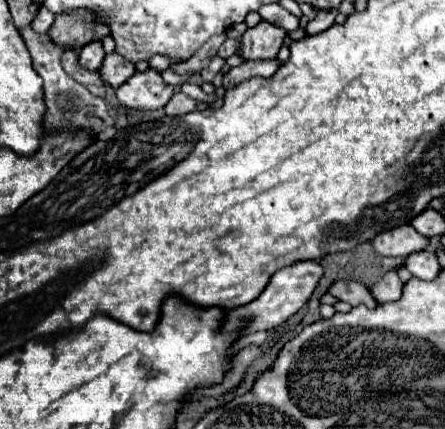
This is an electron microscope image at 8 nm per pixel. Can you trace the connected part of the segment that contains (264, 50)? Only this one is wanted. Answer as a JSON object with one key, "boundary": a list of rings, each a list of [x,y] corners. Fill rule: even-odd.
{"boundary":[[[262,20],[258,26],[248,28],[240,38],[242,44],[242,58],[244,60],[264,60],[276,58],[278,50],[286,38],[286,30]]]}

